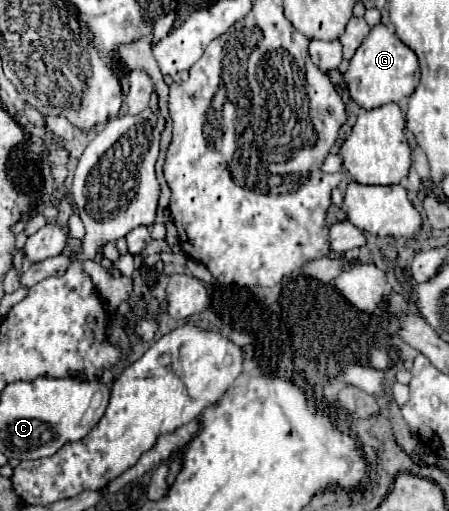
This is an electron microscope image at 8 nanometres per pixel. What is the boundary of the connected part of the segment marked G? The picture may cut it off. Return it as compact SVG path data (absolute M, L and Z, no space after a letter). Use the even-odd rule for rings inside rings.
M382 23L372 27L370 35L356 49L344 73L344 81L352 101L358 103L362 109L376 109L380 105L398 103L400 99L410 97L418 85L418 79L420 79L420 67L418 67L416 53L410 47L406 47Z

